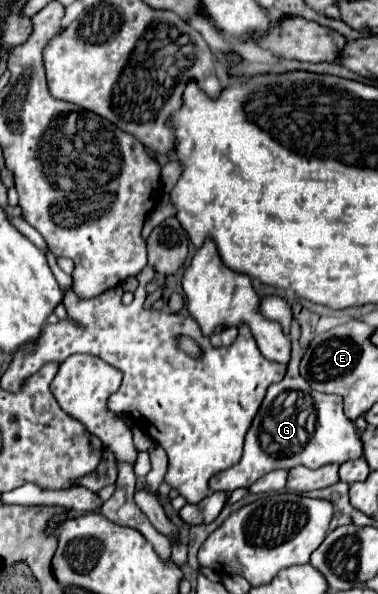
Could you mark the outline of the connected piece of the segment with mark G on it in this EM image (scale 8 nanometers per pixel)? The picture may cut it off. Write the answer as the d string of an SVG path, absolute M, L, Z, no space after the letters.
M298 360L288 366L284 380L272 384L266 398L246 434L244 454L240 462L210 478L210 490L232 492L242 486L252 486L264 474L278 468L294 468L298 464L308 468L320 468L324 464L342 464L362 456L360 434L350 418L342 410L342 398L338 394L320 394L304 382L298 374Z

